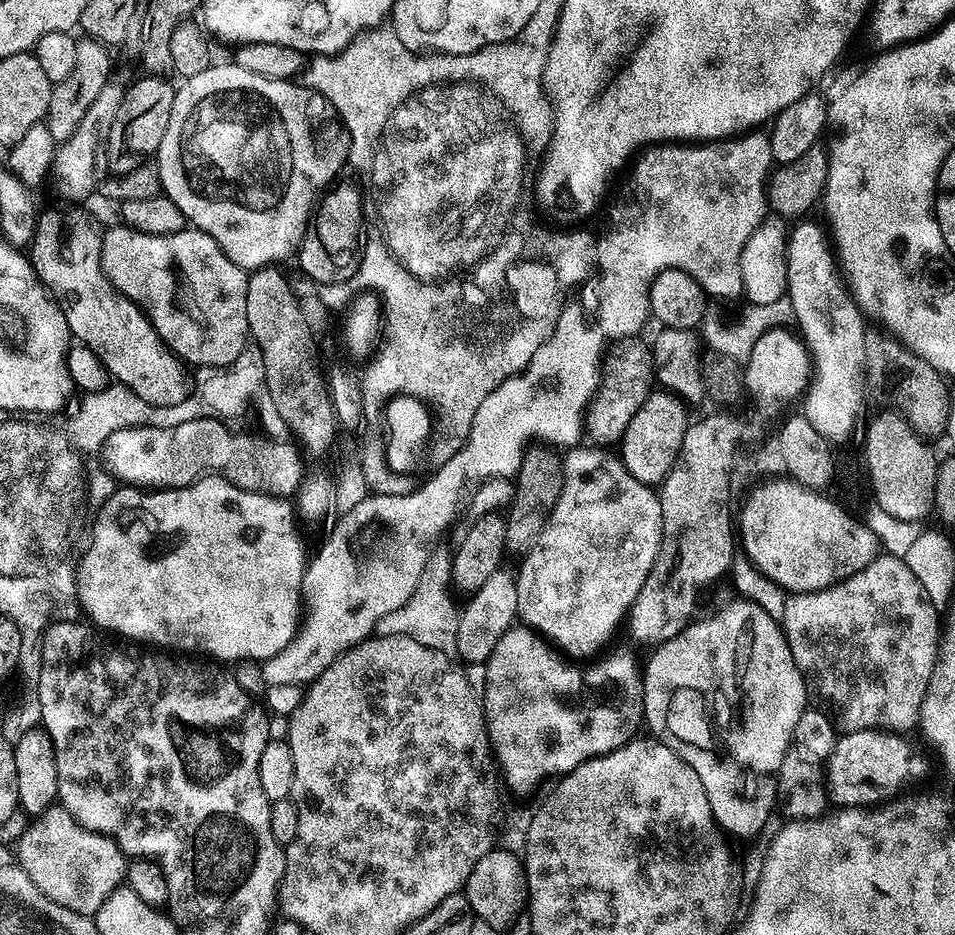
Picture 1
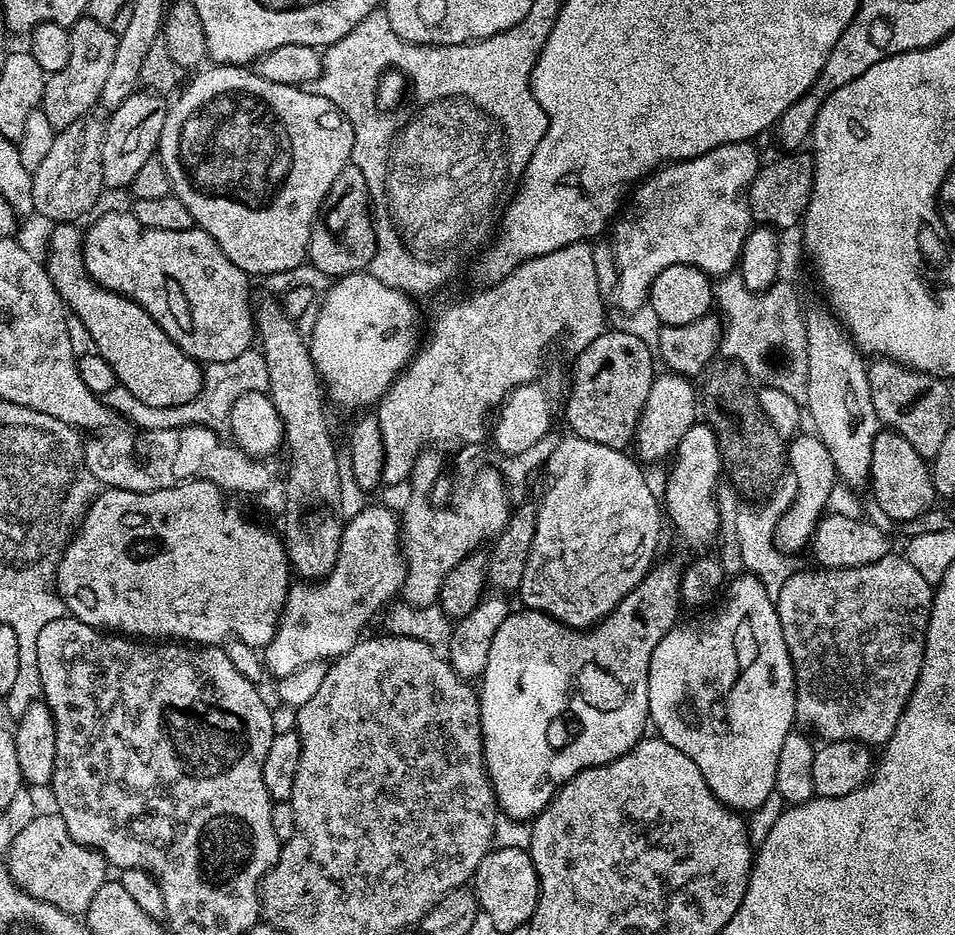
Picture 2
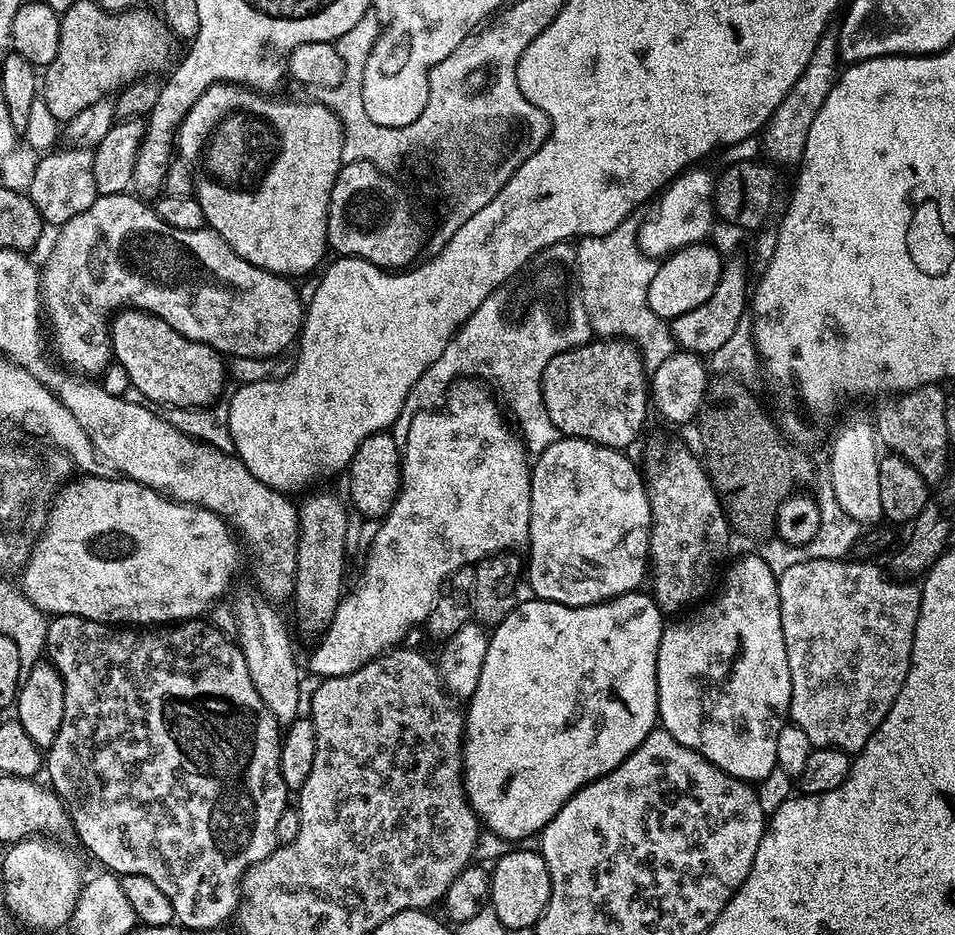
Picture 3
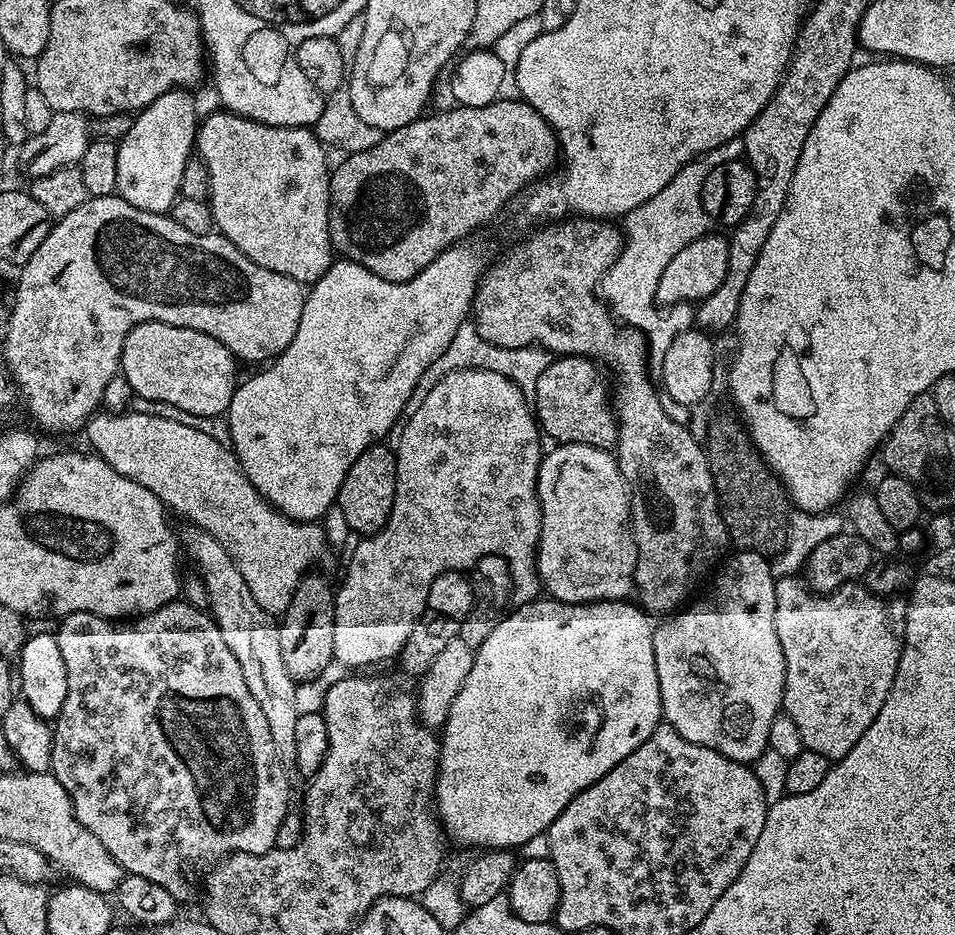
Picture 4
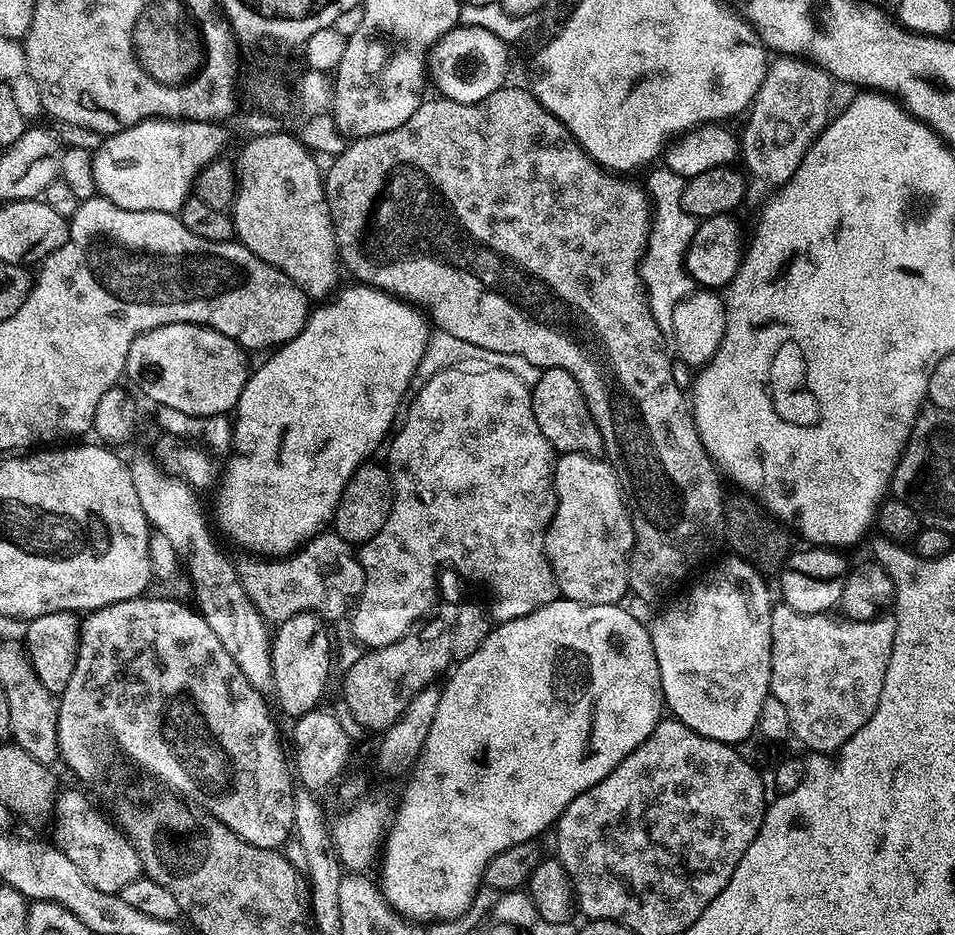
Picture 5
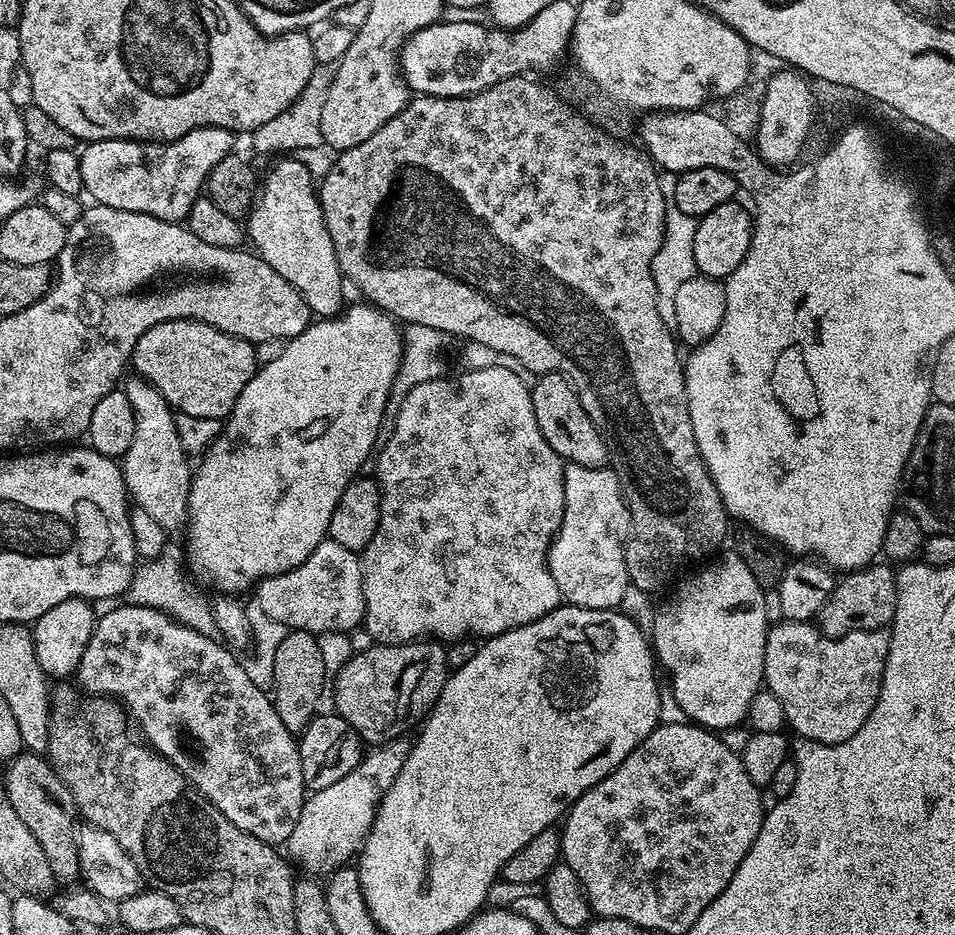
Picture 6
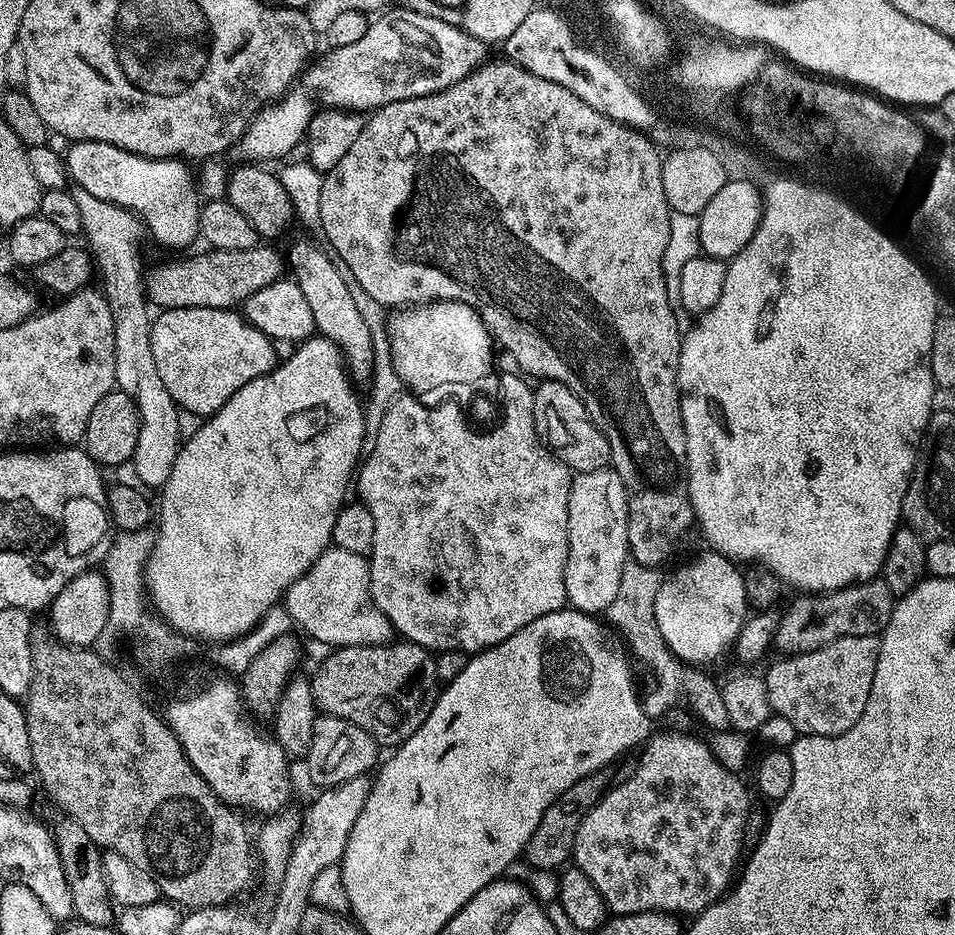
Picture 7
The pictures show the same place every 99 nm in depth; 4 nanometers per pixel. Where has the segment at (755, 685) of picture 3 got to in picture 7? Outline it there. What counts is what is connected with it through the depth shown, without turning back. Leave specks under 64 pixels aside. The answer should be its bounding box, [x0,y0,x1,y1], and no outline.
[654,550,750,666]

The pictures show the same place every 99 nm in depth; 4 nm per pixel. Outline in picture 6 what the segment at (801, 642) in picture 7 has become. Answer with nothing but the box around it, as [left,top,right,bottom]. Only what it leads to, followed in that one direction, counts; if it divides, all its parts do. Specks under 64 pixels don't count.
[818,562,896,636]

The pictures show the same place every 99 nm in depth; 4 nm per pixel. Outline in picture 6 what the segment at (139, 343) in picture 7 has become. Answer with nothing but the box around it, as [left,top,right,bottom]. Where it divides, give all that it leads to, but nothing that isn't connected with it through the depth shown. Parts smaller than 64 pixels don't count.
[122,379,193,530]

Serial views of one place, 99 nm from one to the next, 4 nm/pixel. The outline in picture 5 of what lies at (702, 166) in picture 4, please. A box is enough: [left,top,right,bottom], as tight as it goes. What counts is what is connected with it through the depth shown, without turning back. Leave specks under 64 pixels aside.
[638,166,698,330]

